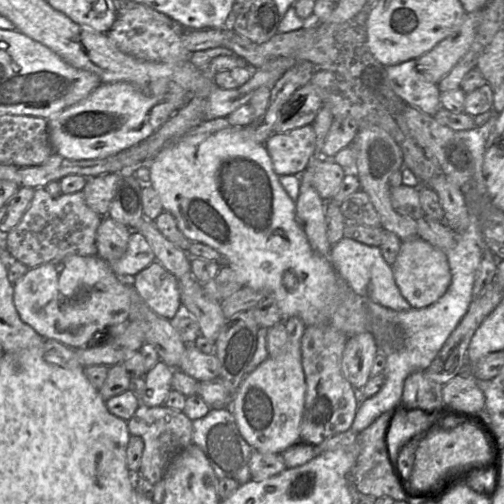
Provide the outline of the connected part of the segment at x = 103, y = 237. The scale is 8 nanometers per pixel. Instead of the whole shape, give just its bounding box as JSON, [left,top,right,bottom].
[96,217,131,263]

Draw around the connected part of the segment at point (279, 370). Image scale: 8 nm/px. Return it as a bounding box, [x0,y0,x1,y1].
[231,316,306,454]

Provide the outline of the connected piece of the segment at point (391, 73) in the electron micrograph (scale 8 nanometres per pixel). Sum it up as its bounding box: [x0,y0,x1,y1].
[385,59,441,116]

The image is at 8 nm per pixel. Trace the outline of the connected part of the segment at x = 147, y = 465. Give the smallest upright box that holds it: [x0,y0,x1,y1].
[127,404,193,484]

